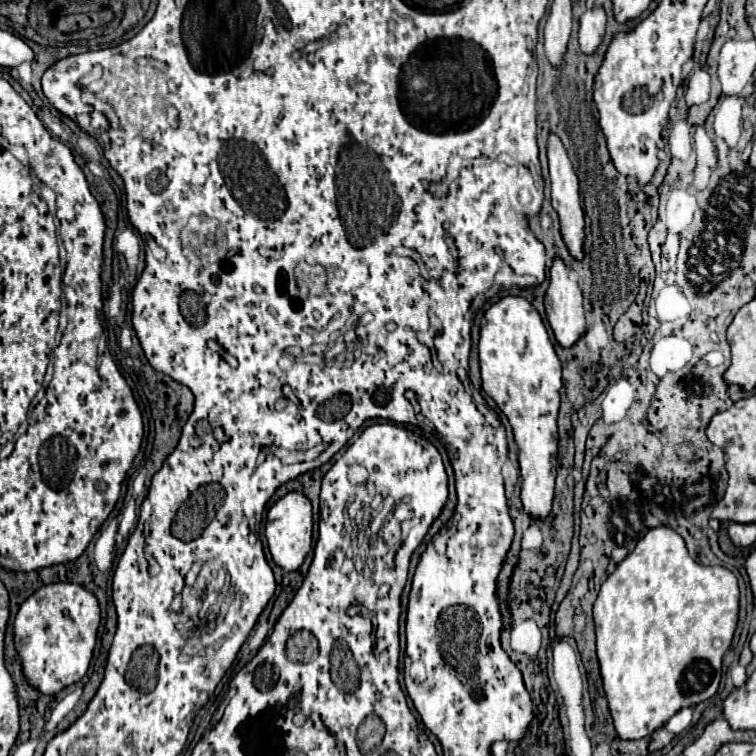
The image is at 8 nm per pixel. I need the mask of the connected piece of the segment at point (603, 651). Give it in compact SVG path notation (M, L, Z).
M652 528L634 548L634 552L630 556L626 556L616 570L606 578L606 582L600 588L600 594L594 602L594 622L596 622L596 654L598 654L598 662L600 662L600 676L602 676L602 686L604 686L604 694L608 700L608 708L610 708L610 716L614 720L614 728L616 734L620 736L620 740L640 740L650 736L652 732L656 732L658 728L662 728L678 710L682 708L692 708L708 698L712 698L720 686L720 676L722 676L722 658L724 652L728 650L734 630L736 630L736 622L738 622L738 582L736 576L722 568L722 566L702 566L696 564L688 550L684 540L680 540L680 536L676 536L676 532L672 532L672 528Z

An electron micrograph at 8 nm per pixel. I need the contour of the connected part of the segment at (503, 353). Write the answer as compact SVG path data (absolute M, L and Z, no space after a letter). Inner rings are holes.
M504 296L494 302L486 314L486 324L480 330L480 370L482 370L482 388L506 414L514 430L514 440L518 444L518 462L522 470L522 504L524 510L534 518L546 518L552 508L554 498L554 478L556 478L556 456L558 456L558 430L556 416L560 406L560 388L562 388L562 364L550 340L550 334L538 314L538 310L524 296Z

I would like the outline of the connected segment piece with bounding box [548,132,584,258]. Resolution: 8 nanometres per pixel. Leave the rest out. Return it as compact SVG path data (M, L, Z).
M548 134L548 164L550 164L550 180L552 180L552 206L560 216L560 230L562 238L574 258L582 258L582 242L584 242L584 212L580 204L580 192L578 192L578 176L572 168L572 162L568 158L566 146L556 134Z

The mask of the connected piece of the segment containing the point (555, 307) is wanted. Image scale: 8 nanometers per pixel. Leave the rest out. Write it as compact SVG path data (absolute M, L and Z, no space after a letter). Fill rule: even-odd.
M556 256L550 268L550 286L546 290L546 316L548 324L562 346L572 346L584 332L584 308L582 290L574 278L570 278L570 266Z

